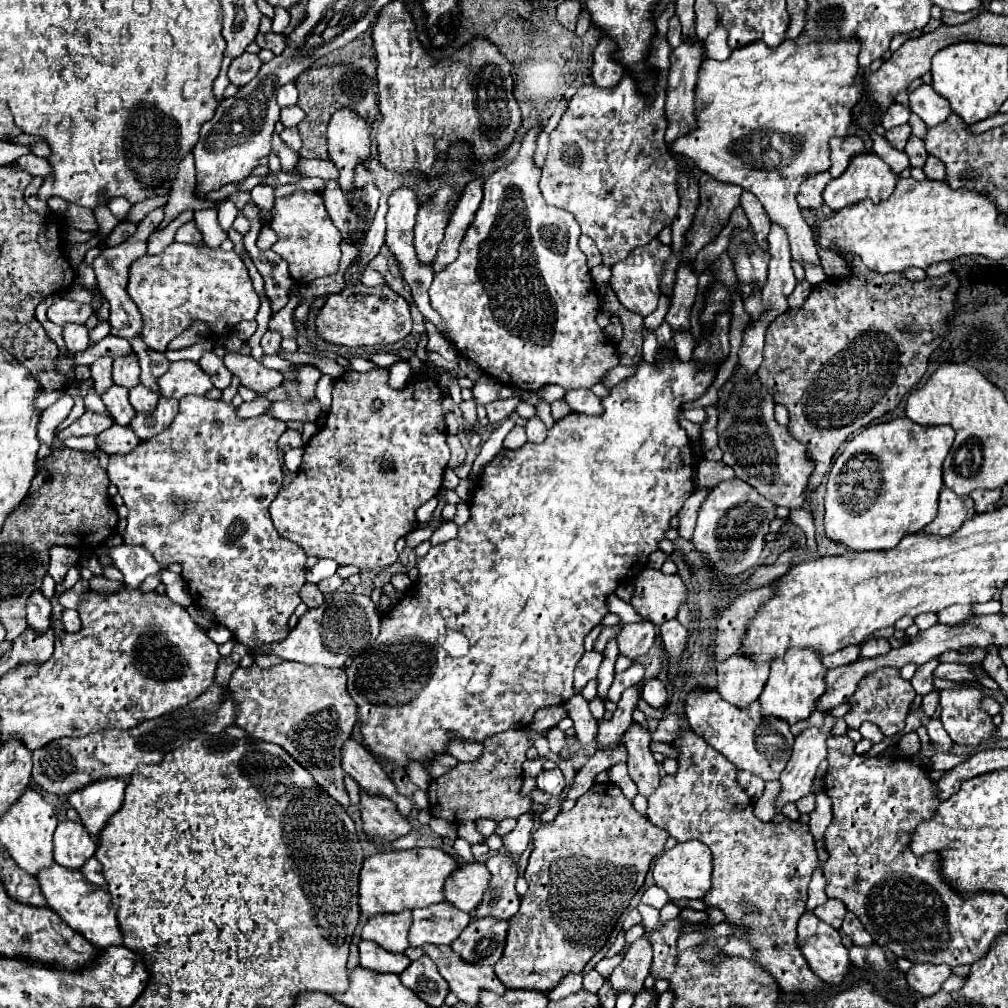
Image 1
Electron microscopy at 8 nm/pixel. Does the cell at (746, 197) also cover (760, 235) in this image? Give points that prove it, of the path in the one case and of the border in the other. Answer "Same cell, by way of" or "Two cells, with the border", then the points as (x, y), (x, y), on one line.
Same cell, by way of (761, 234)

